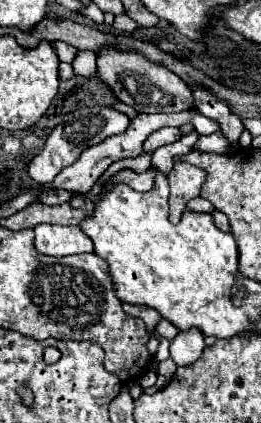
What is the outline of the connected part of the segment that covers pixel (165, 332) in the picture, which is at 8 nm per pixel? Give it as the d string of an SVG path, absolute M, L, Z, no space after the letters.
M159 320L157 326L155 326L155 332L157 332L157 336L161 336L161 338L165 338L169 342L179 334L179 330L171 322L167 322L167 320Z

